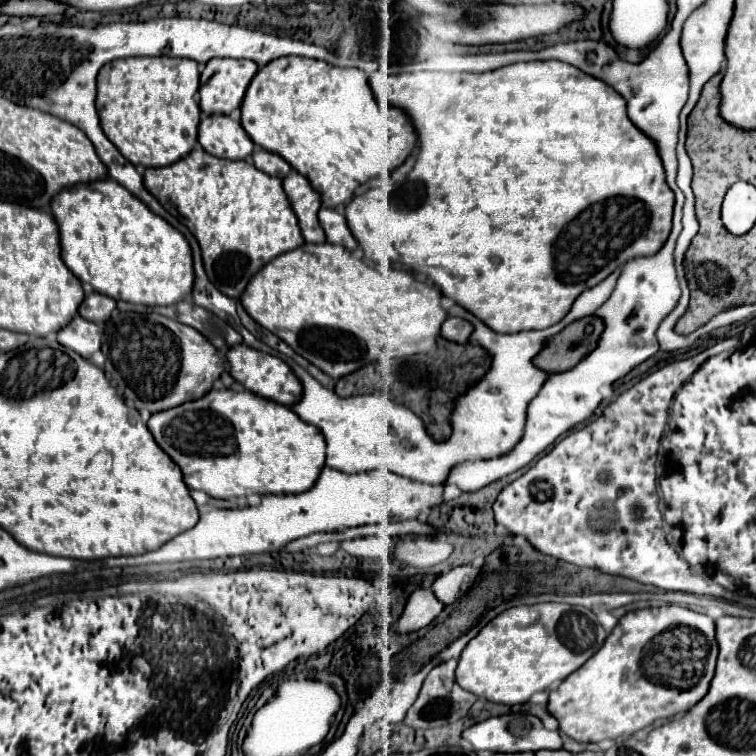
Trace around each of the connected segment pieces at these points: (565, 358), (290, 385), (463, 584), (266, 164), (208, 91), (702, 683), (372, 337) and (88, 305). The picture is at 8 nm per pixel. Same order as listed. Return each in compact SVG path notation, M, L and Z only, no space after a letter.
M585 317L583 321L575 321L567 325L561 333L547 339L547 345L533 357L533 365L539 367L545 373L563 373L579 359L583 359L583 353L589 353L589 349L595 349L597 339L603 331L603 321L597 317Z
M239 343L239 345L231 347L225 353L225 359L227 359L227 365L229 365L231 377L237 383L241 383L247 391L251 391L255 395L261 395L265 399L271 399L275 403L287 405L287 407L301 399L301 383L299 383L299 379L293 375L293 371L287 367L287 363L283 363L279 357L261 353L257 349L247 347L245 343Z
M461 565L461 567L455 567L443 575L439 575L433 583L433 591L435 595L445 603L445 605L451 605L453 601L457 601L459 597L463 597L471 585L475 583L475 579L481 575L481 567L475 567L475 565Z
M257 151L253 153L253 165L271 175L271 177L279 177L279 179L285 179L289 173L291 173L291 167L287 163L283 163L283 159L279 159L275 153L269 153L269 151Z
M211 59L199 79L199 107L203 113L229 115L243 101L257 65L237 59Z
M663 605L663 607L653 607L653 609L639 609L639 611L631 611L627 615L623 615L617 623L617 627L611 631L611 635L605 639L603 647L579 669L575 671L575 675L569 675L555 691L549 693L549 713L559 721L559 731L573 737L579 743L597 743L601 739L615 739L619 735L631 735L639 729L649 727L655 719L667 719L675 713L683 713L689 711L697 701L703 699L703 695L709 689L709 683L713 679L713 671L715 671L715 661L717 661L717 641L715 641L715 621L707 615L695 613L691 609L679 607L679 605Z
M305 243L303 247L275 257L249 279L239 301L259 325L283 339L301 357L333 379L349 375L365 363L379 361L383 357L429 353L435 347L435 337L439 335L443 319L447 319L447 313L439 307L441 293L435 287L417 281L407 271L391 269L381 273L363 259L351 257L351 253L343 251L343 247L335 247L331 243Z
M93 291L93 293L85 295L83 303L79 305L79 315L83 315L83 319L93 321L93 323L105 323L111 317L113 309L115 309L113 299Z

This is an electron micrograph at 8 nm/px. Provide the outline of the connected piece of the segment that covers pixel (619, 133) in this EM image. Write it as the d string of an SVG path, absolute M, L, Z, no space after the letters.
M527 61L499 67L489 73L401 73L385 75L375 71L369 77L369 85L383 105L401 107L415 125L419 135L419 153L415 169L401 183L387 183L369 189L361 197L353 197L345 209L347 225L357 239L367 261L381 263L389 259L405 265L413 273L429 277L445 297L453 299L489 329L497 333L519 333L527 329L545 329L559 323L571 309L573 301L585 291L601 283L621 263L641 255L653 255L663 247L671 231L673 215L673 191L665 183L665 169L659 159L659 151L651 139L647 139L629 119L627 105L619 95L603 81L579 71L561 61Z

